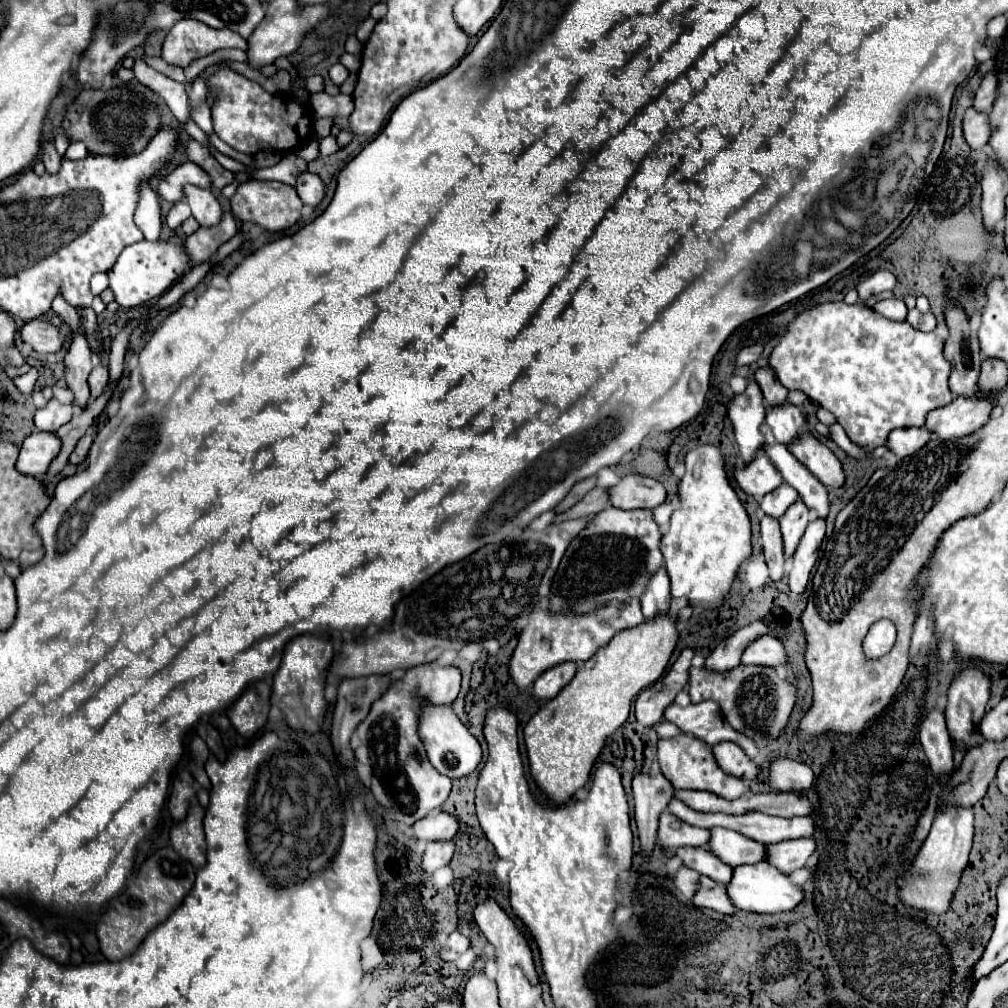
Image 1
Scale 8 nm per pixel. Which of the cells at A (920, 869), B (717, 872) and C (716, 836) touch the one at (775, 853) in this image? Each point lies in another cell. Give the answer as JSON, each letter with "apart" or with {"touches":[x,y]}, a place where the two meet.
{"A":"apart","B":"apart","C":{"touches":[764,852]}}

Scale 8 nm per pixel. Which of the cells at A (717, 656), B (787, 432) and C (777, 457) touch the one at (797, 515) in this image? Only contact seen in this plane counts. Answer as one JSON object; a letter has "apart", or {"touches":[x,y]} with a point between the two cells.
{"A":"apart","B":"apart","C":{"touches":[806,504]}}

